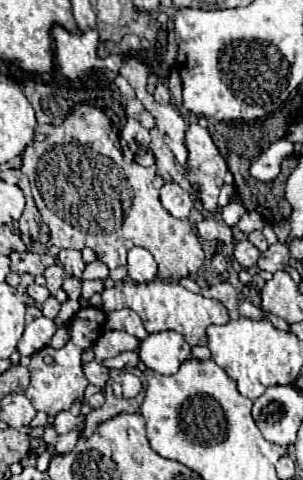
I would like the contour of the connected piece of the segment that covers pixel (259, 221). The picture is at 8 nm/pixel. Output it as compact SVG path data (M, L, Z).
M247 212L241 217L236 226L242 232L249 234L255 230L262 230L265 225L266 221L257 212Z

